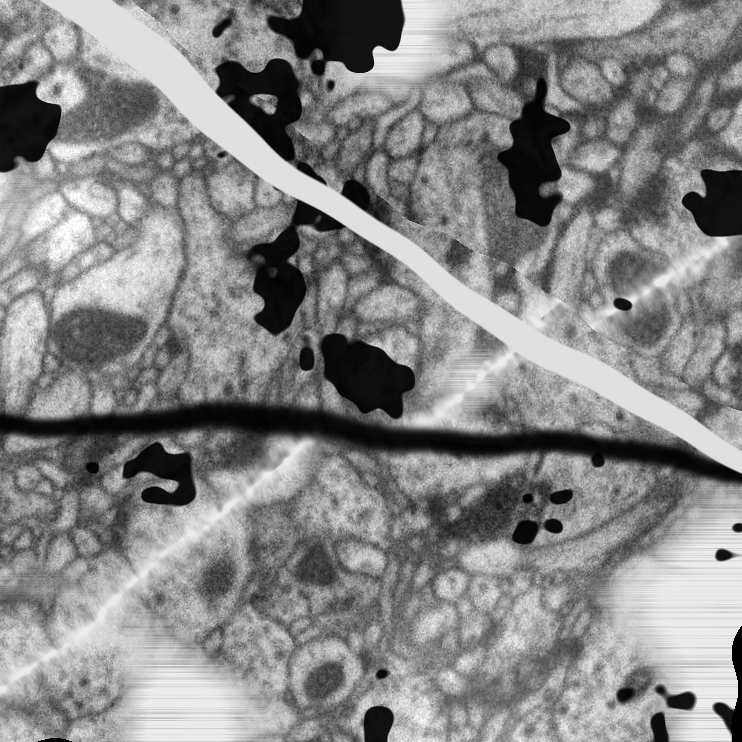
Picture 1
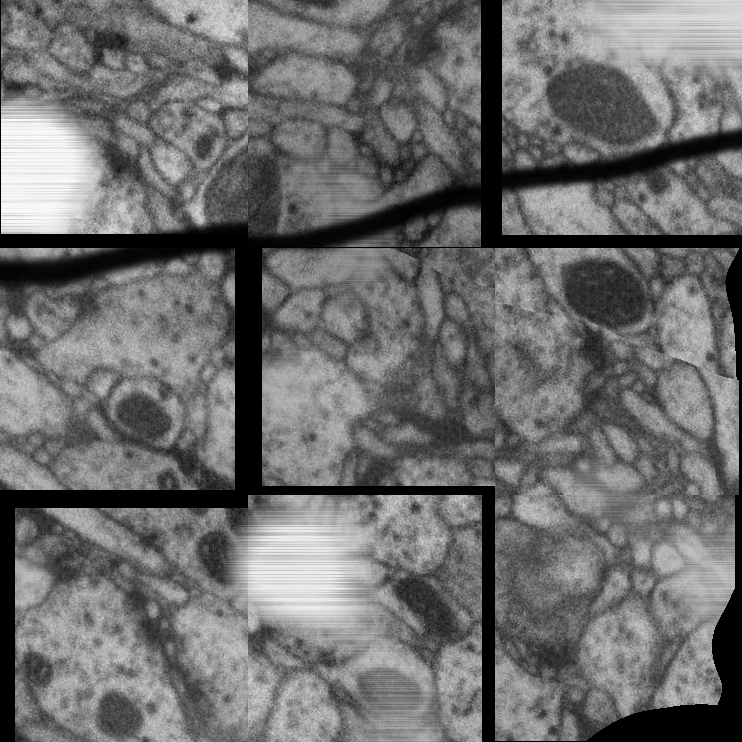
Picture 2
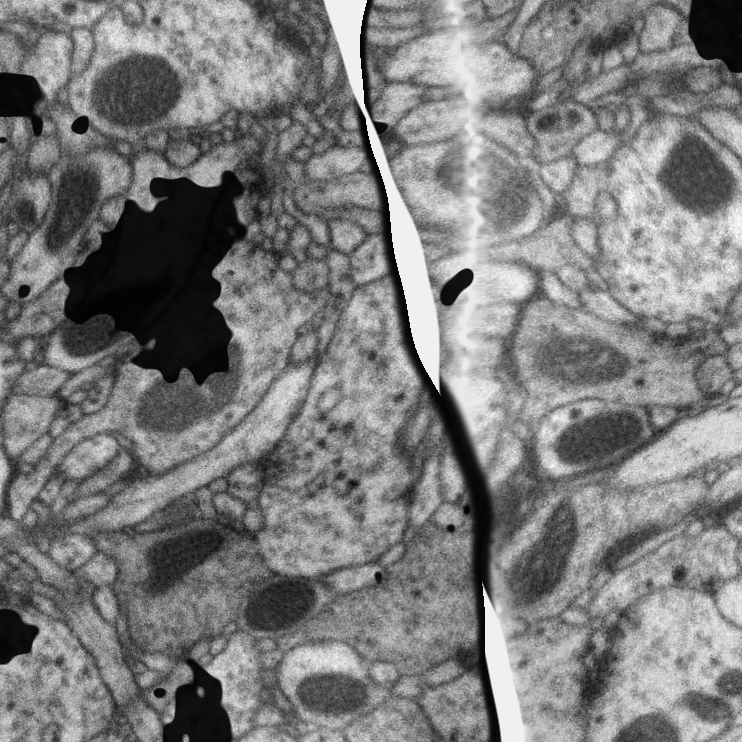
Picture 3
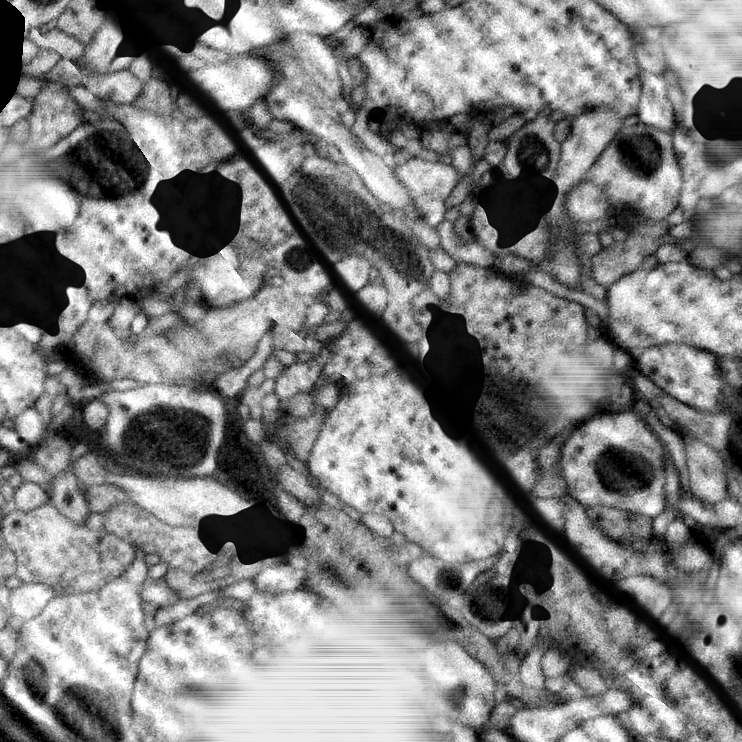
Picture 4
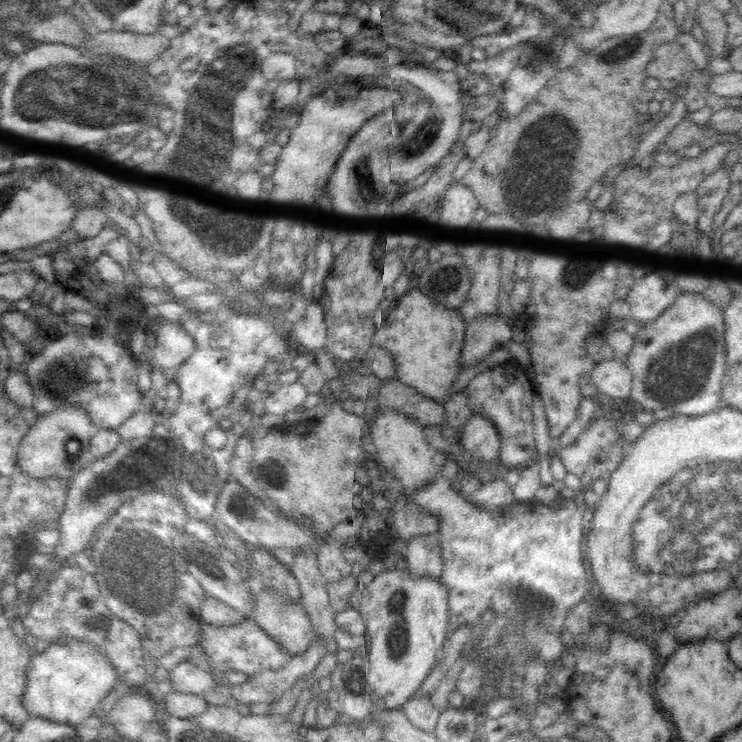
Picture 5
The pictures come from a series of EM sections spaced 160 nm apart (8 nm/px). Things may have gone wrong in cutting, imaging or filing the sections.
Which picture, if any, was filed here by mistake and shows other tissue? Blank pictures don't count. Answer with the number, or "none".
5

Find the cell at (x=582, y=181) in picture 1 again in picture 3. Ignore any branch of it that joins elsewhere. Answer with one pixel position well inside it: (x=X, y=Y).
(x=597, y=146)

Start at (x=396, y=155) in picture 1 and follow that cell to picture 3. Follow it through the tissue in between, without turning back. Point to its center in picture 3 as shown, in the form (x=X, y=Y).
(x=399, y=99)

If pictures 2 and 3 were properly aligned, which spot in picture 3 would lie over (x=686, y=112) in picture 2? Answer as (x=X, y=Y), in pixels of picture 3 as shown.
(x=53, y=90)

